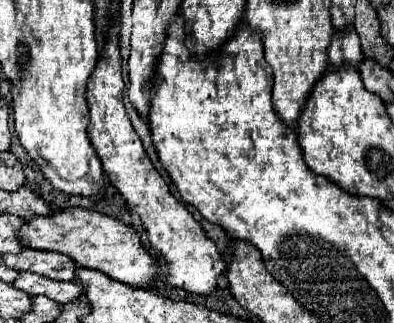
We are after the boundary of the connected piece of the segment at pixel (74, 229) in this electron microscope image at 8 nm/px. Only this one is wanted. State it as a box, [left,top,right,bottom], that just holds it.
[19,208,157,288]

